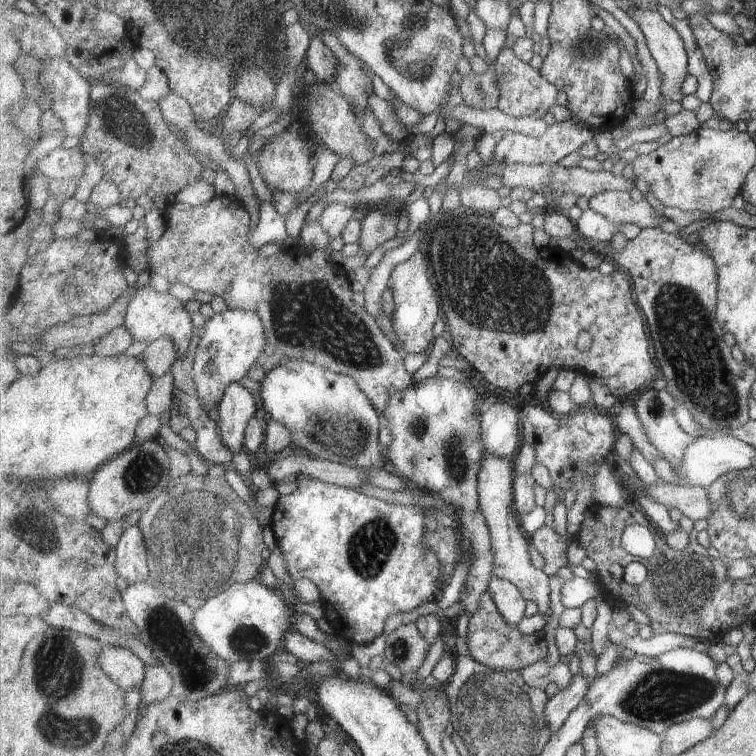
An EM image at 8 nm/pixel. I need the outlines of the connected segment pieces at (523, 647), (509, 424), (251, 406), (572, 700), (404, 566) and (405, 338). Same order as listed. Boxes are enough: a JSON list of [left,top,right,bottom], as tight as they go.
[[467,592,547,672],[481,402,524,459],[217,381,257,453],[545,673,590,734],[270,475,443,644],[391,251,443,353]]

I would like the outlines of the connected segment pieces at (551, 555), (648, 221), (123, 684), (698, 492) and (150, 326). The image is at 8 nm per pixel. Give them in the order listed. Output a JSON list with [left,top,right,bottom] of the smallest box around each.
[[529,525,567,576],[589,191,664,229],[102,645,147,691],[646,480,712,521],[124,285,197,354]]

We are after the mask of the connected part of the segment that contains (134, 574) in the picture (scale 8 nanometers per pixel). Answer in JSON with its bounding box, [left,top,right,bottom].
[116,525,152,586]

